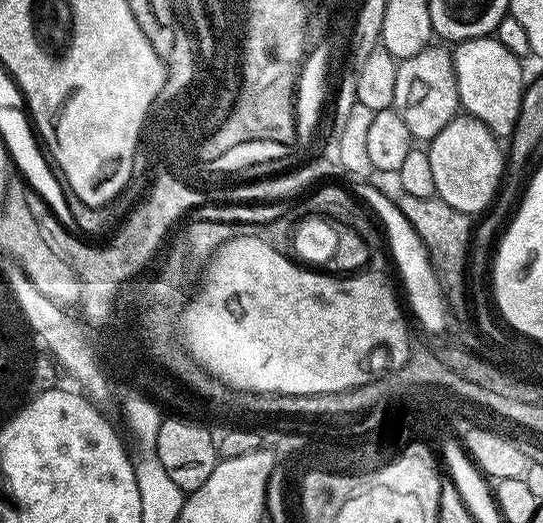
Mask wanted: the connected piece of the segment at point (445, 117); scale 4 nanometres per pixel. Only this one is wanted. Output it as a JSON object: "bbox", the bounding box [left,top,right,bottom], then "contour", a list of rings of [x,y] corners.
{"bbox":[393,46,459,142],"contour":[[[429,46],[408,60],[398,64],[396,94],[393,107],[404,118],[411,137],[418,142],[429,142],[459,115],[458,83],[454,77],[454,63],[449,51]]]}

